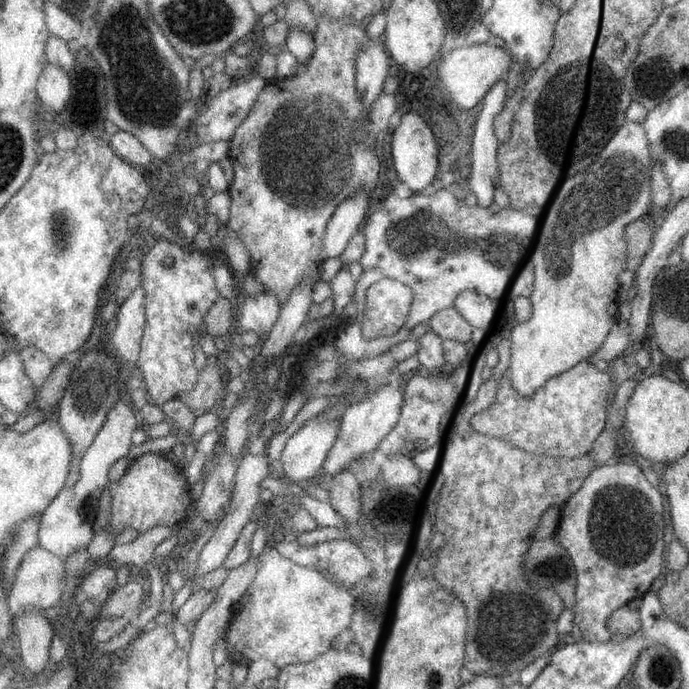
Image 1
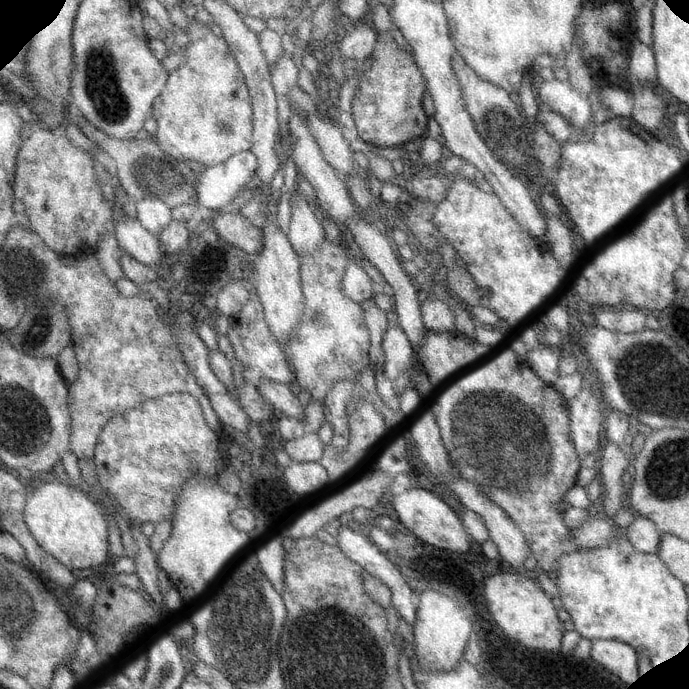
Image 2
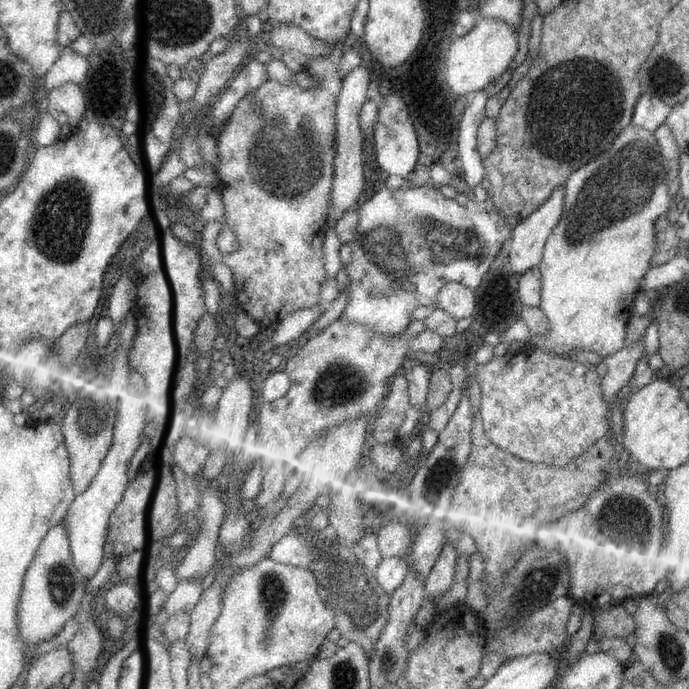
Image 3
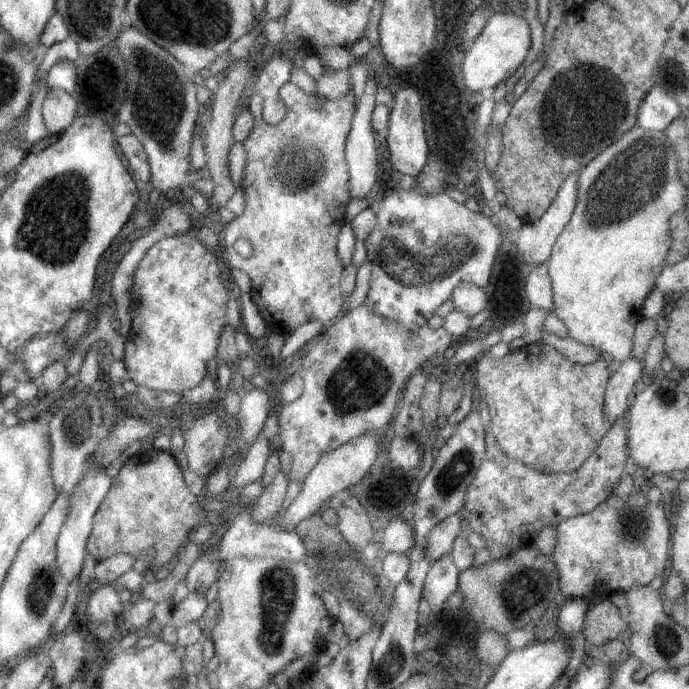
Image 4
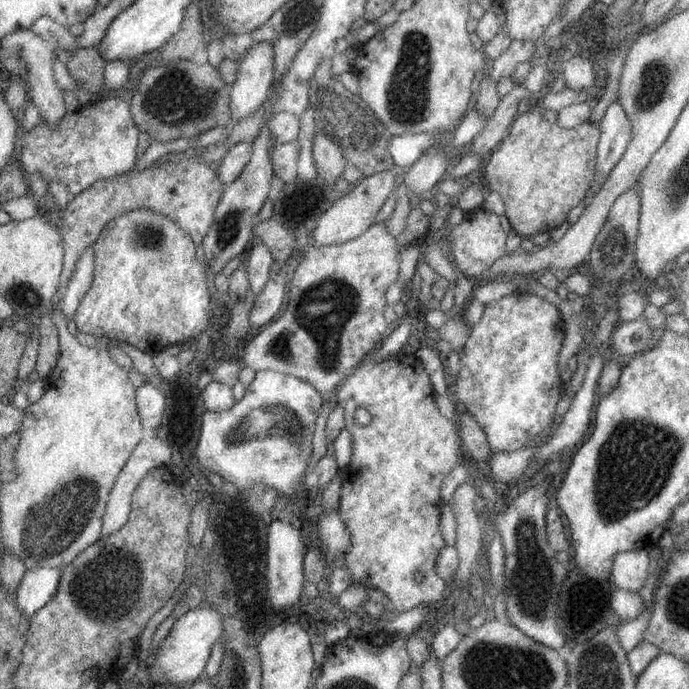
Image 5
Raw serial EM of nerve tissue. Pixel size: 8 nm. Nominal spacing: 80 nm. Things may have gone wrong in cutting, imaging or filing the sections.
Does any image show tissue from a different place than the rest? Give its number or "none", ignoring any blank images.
none

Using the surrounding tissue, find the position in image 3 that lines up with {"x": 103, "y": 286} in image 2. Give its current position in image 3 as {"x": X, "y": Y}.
{"x": 476, "y": 563}

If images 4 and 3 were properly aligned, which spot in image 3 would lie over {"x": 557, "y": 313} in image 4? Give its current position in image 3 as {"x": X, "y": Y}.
{"x": 548, "y": 312}

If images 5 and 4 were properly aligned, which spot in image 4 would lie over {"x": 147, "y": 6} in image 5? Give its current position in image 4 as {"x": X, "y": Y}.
{"x": 538, "y": 685}

